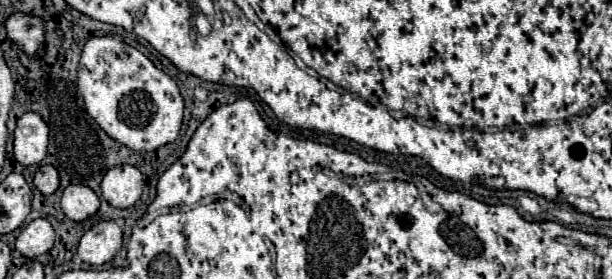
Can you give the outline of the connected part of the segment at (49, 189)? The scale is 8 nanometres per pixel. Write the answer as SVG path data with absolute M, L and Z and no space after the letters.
M44 165L36 171L34 175L34 185L36 189L42 193L42 195L52 195L58 185L60 185L60 177L58 177L58 171L52 167L52 165Z

